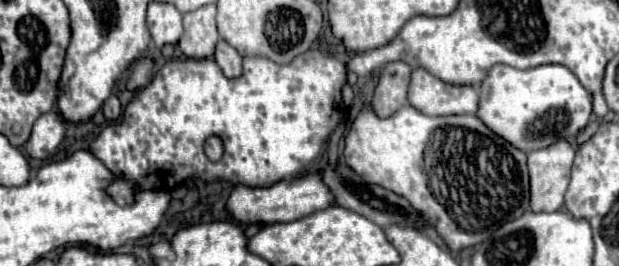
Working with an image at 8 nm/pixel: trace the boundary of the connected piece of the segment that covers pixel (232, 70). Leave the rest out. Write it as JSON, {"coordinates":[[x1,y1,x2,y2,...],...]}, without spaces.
{"coordinates":[[225,40,217,42,215,62,221,66,221,70,227,78,241,76,241,54,233,46,229,46]]}

